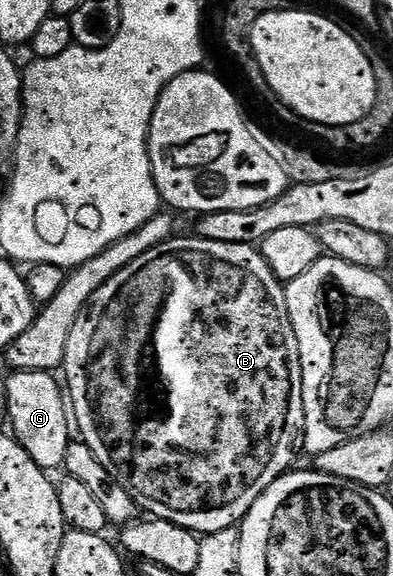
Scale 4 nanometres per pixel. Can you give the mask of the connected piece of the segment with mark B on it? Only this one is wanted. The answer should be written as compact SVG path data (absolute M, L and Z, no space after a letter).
M173 237L150 249L150 253L142 253L138 261L130 261L130 265L114 273L106 285L98 288L86 310L78 317L74 329L70 329L62 375L66 380L66 395L70 400L75 430L76 427L80 430L79 438L90 445L90 453L98 457L106 473L126 489L141 512L148 511L144 513L182 525L203 537L236 527L261 493L295 464L292 462L296 459L296 447L298 451L304 437L302 365L298 337L294 337L294 325L284 296L285 284L272 272L270 265L266 265L259 250L251 243L180 238Z

